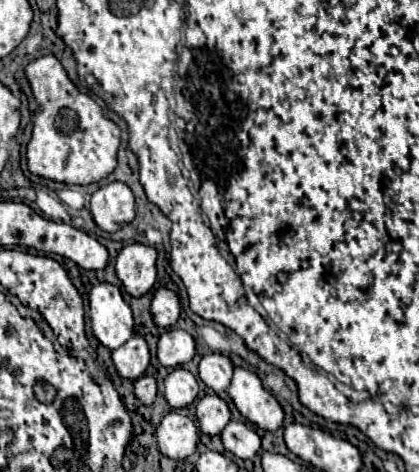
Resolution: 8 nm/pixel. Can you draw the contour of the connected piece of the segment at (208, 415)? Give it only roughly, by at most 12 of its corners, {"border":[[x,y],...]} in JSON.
{"border":[[206,394],[196,404],[204,434],[216,436],[230,422],[228,404]]}

